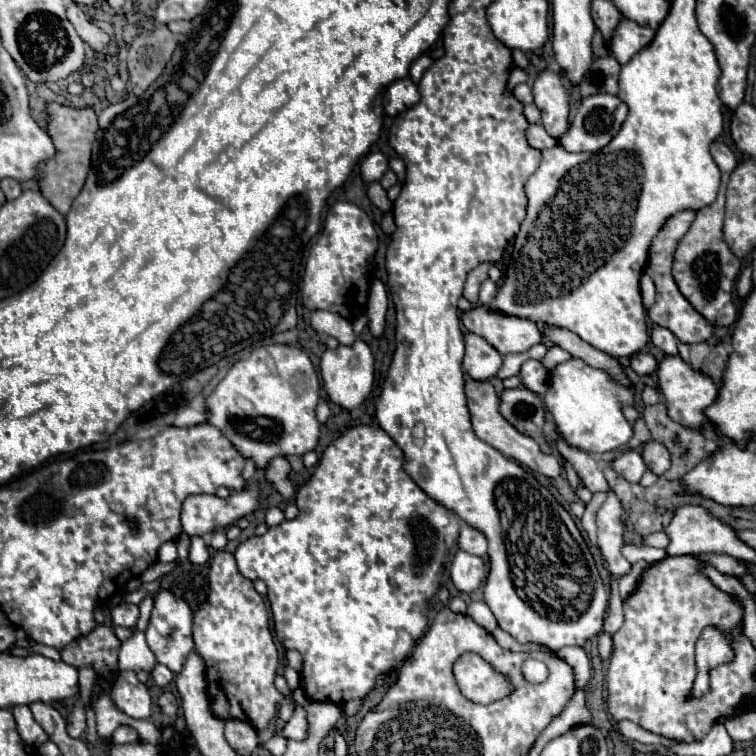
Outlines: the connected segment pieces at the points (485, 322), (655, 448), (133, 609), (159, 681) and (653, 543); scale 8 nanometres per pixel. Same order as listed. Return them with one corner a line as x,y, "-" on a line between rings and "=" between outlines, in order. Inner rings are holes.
482,305
462,313
462,323
468,331
484,337
500,355
528,351
542,339
540,329
530,319
504,315
=
648,441
642,447
642,459
648,465
648,469
654,475
658,475
658,477
670,467
670,453
668,453
668,449
662,447
660,443
654,443
654,441
=
120,603
110,609
110,619
112,625
122,625
122,627
136,627
138,619
138,605
132,603
=
156,663
156,667
154,667
154,671
152,671
152,679
154,679
154,683
158,685
158,687
166,687
172,679
174,679
174,673
166,667
166,665
160,665
160,663
=
658,531
658,533
652,533
652,535
648,535
648,539
642,539
642,545
648,545
648,547
666,547
668,545
668,537
662,533
662,531

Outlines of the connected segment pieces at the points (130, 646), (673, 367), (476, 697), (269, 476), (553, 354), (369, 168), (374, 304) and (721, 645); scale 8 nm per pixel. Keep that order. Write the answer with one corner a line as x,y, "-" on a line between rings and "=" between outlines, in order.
134,631
134,635
128,641
122,641
120,647
120,657
118,657
118,667
120,669
132,669
132,671
152,671
156,659
146,645
144,633
=
664,355
664,359
658,363
658,385
668,407
668,415
682,427
690,429
696,429
706,421
704,409
710,407
718,395
718,385
702,371
692,369
692,365
680,359
680,355
=
464,653
454,663
454,677
462,695
478,705
488,705
512,693
512,683
476,653
=
276,457
268,461
268,467
264,467
264,477
266,481
272,485
272,489
276,489
286,501
290,501
294,497
294,485
290,481
290,463
286,457
=
553,346
548,349
545,357
542,360
542,364
547,370
551,371
557,365
557,363
562,362
560,358
561,354
563,354
562,356
566,358
571,357
568,356
568,353
564,353
563,351
563,349
557,346
=
370,153
360,163
360,173
366,183
380,181
380,177
384,175
386,169
388,169
388,159
382,153
=
374,279
370,287
370,299
368,299
368,329
372,337
380,337
384,333
386,309
388,309
386,287
380,279
=
706,627
696,643
696,667
698,667
698,677
694,681
696,697
704,695
710,689
708,669
732,661
732,657
734,657
734,653
732,653
724,633
714,627

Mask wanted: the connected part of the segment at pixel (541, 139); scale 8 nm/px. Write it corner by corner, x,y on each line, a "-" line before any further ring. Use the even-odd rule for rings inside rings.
530,125
528,131
526,131
526,137
528,137
528,143
530,143
534,149
540,149
540,151
558,145
558,139
554,139
552,135
548,135
542,125

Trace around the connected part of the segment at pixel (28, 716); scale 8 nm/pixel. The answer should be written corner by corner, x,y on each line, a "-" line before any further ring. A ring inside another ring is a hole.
16,705
16,707
12,709
12,713
14,713
17,730
20,731
20,737
22,737
26,745
39,748
42,743
48,741
48,735
46,735
44,729
34,721
34,717
26,705

